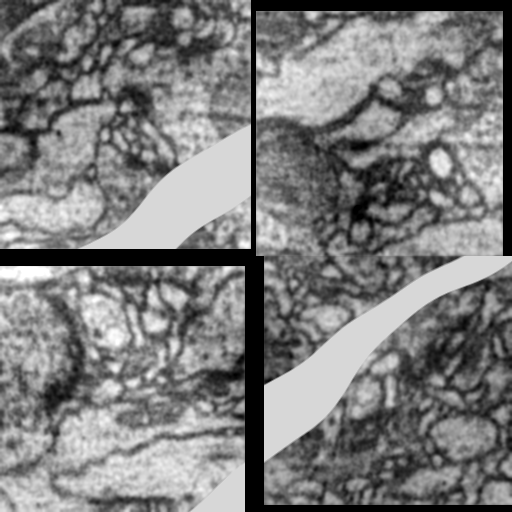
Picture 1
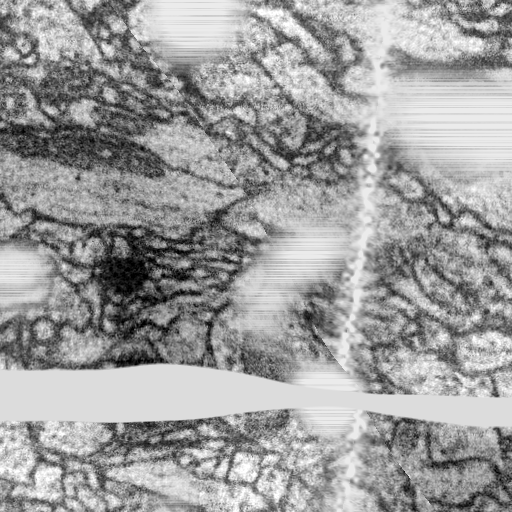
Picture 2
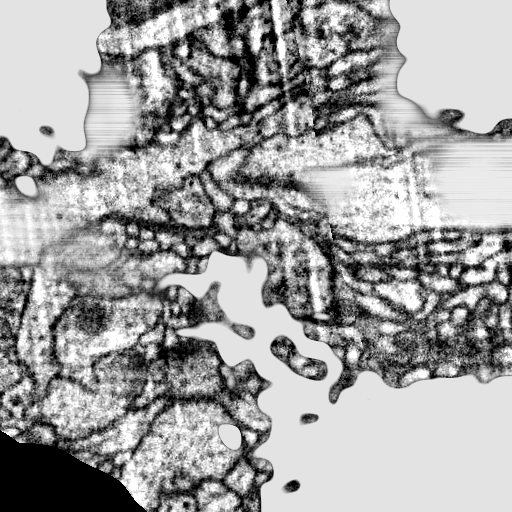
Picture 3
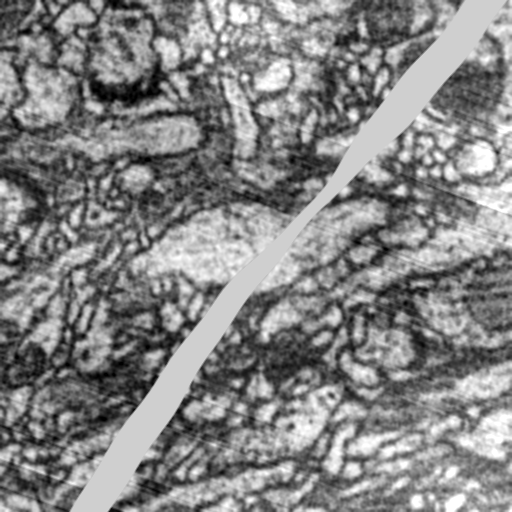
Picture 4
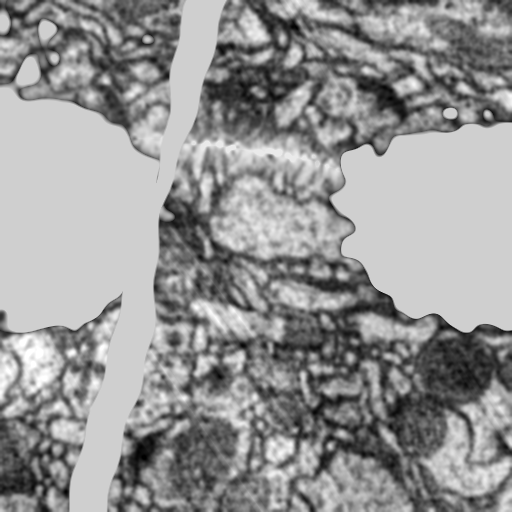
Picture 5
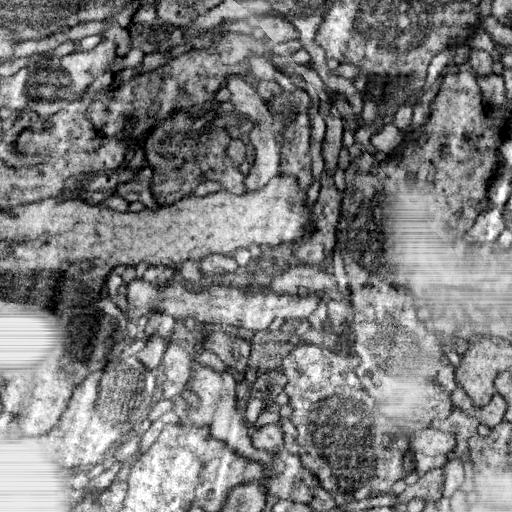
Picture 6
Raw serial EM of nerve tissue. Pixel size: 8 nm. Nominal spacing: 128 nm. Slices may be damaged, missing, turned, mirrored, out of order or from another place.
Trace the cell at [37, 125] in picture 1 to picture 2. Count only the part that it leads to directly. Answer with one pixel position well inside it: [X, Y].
[434, 337]

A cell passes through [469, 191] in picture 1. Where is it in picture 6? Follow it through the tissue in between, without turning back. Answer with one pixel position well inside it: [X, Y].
[189, 80]

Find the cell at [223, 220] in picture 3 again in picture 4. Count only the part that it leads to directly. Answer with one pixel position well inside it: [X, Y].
[307, 134]

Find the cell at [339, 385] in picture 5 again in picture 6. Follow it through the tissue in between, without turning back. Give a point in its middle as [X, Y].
[175, 364]

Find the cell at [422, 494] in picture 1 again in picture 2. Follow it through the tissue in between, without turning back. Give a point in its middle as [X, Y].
[164, 477]

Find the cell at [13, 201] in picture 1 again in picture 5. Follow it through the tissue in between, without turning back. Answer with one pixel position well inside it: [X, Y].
[439, 439]

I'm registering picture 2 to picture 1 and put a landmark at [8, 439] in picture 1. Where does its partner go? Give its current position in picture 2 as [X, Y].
[245, 136]

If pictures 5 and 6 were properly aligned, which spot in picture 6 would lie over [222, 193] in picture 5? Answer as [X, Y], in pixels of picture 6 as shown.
[321, 183]

